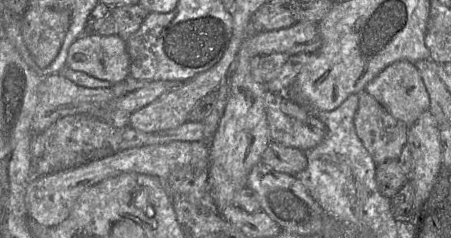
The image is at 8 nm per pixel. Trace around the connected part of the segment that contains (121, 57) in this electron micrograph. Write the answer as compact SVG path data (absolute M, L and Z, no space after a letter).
M88 32L80 36L69 48L66 67L74 71L84 72L114 85L125 81L129 77L130 58L125 41L117 34L102 36L95 32Z

